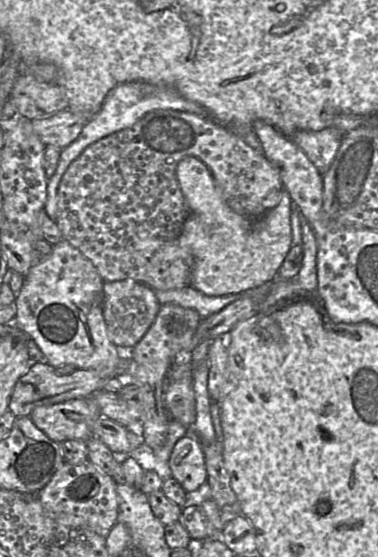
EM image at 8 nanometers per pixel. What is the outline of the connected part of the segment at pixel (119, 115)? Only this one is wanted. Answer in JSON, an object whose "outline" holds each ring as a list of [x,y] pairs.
{"outline":[[[142,81],[126,82],[116,86],[106,97],[100,111],[87,120],[77,139],[61,150],[57,169],[50,177],[47,188],[47,201],[44,209],[49,218],[56,221],[57,202],[62,188],[64,174],[68,166],[79,157],[86,147],[110,134],[130,128],[146,113],[159,109],[173,109],[195,113],[198,116],[210,116],[205,108],[186,99],[174,88],[169,86],[151,85]]]}

